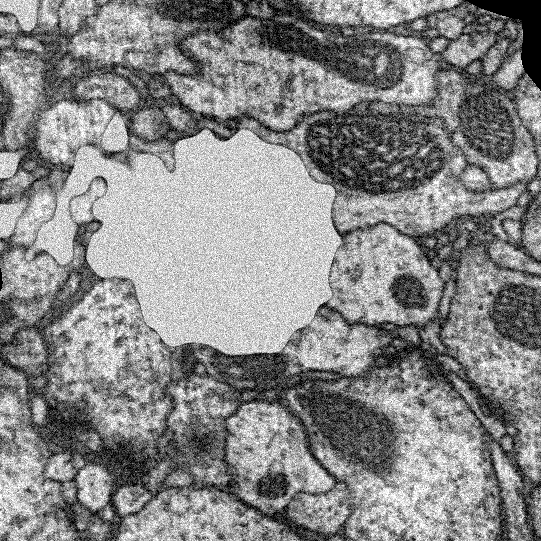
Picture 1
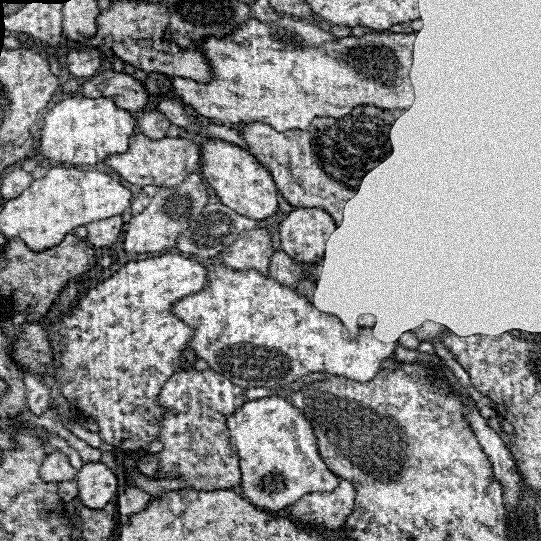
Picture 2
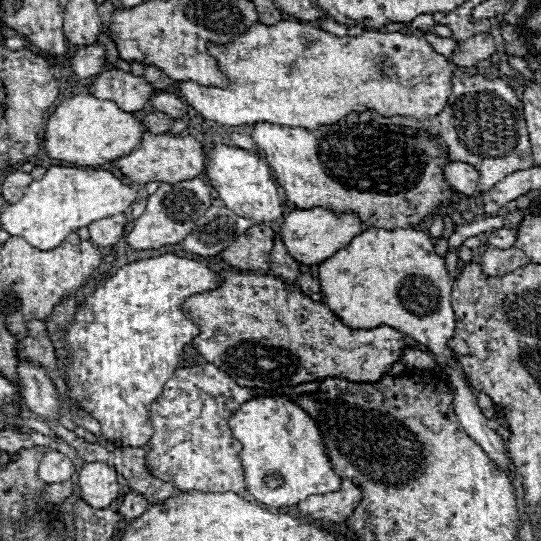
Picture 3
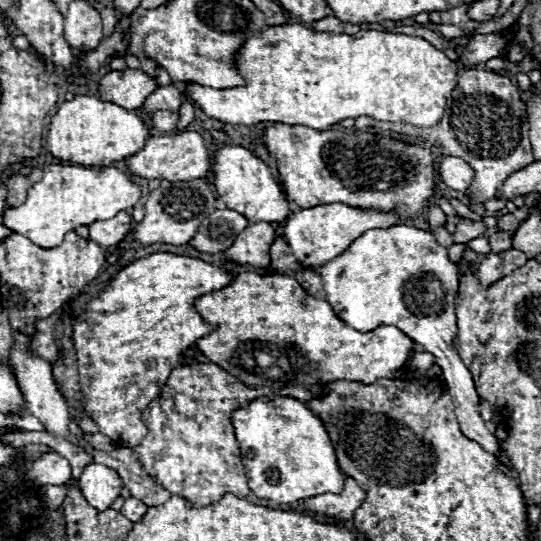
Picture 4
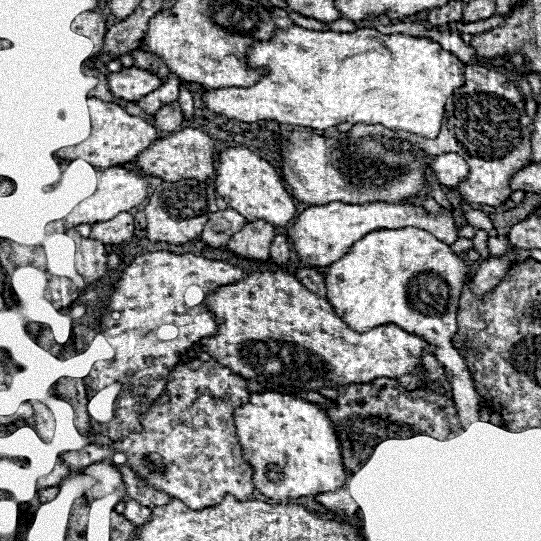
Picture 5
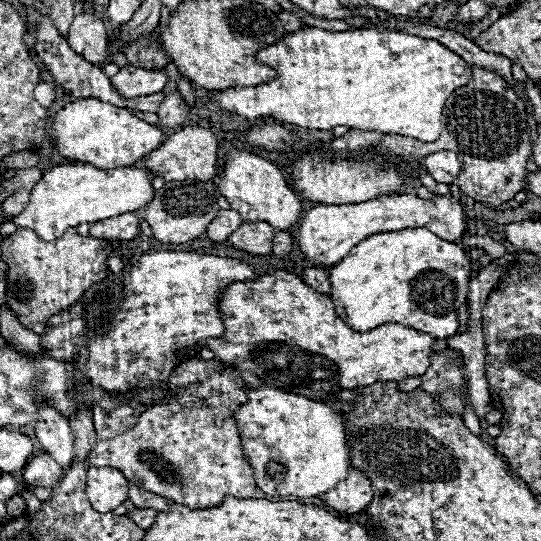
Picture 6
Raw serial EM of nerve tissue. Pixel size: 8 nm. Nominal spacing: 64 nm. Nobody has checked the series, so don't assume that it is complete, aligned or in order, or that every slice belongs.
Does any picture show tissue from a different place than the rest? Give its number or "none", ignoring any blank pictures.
none

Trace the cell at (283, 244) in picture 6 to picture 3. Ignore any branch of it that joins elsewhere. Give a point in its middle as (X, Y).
(283, 266)

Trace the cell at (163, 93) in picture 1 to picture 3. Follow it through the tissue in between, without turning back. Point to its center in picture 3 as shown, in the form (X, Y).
(157, 78)

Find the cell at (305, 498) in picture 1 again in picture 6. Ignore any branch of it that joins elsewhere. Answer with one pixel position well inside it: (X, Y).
(350, 497)

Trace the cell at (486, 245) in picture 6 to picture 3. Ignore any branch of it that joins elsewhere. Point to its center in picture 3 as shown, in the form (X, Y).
(503, 239)

